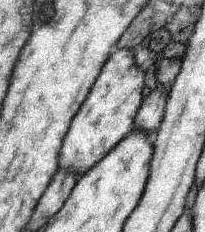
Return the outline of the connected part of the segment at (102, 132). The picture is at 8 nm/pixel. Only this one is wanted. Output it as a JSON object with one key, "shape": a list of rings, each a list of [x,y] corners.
{"shape":[[[126,48],[114,49],[71,121],[57,157],[58,170],[70,170],[79,178],[108,156],[126,134],[133,131],[135,117],[143,102],[144,88],[145,72],[135,64],[135,51]]]}

